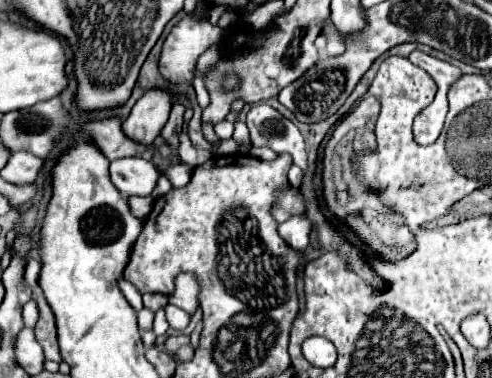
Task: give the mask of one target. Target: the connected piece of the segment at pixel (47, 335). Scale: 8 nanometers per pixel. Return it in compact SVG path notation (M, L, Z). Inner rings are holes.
M41 296L37 298L37 304L39 304L39 312L41 312L41 318L35 326L35 336L39 338L39 344L43 346L45 354L47 354L47 360L55 360L55 362L61 362L61 354L59 354L59 344L57 344L57 328L55 328L55 316L47 304L47 300Z

